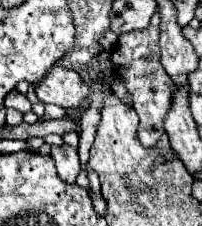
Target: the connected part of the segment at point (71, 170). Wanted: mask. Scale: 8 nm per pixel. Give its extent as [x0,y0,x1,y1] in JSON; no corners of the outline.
[51,144,81,184]

